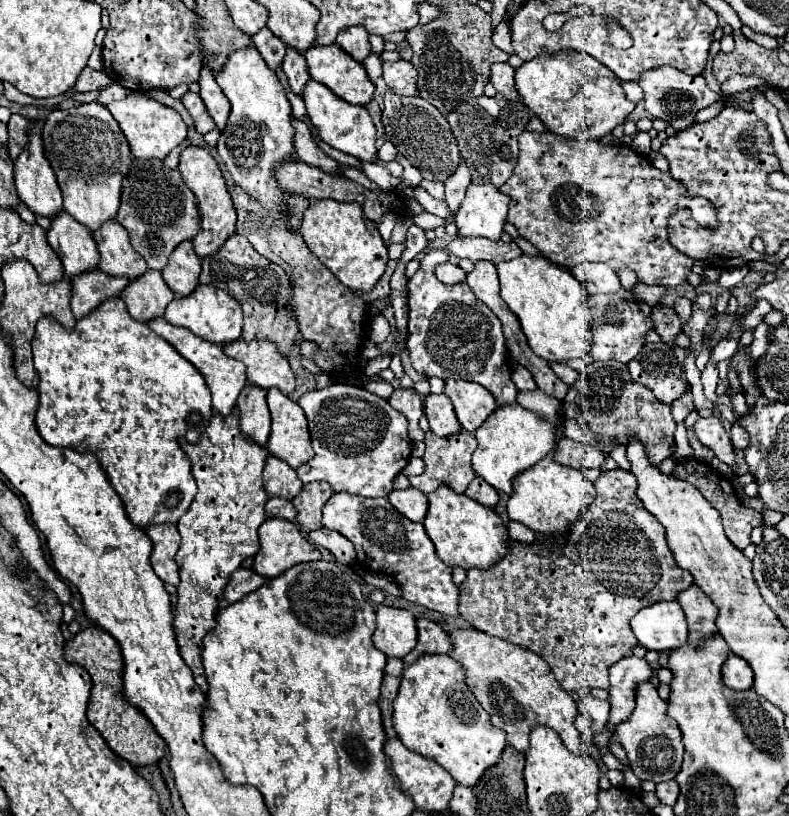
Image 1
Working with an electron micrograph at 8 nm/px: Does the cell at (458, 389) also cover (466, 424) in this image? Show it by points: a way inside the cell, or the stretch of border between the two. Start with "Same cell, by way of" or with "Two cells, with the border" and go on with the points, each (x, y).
Same cell, by way of (470, 410)

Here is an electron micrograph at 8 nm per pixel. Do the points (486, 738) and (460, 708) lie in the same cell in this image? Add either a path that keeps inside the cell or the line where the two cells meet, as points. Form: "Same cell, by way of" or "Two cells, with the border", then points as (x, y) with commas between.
Same cell, by way of (477, 719)

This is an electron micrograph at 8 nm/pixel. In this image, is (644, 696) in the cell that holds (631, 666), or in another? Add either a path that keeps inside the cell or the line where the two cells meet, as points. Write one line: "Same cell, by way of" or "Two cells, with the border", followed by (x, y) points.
Two cells, with the border (615, 735), (616, 729), (622, 723), (625, 723), (626, 719), (630, 718), (635, 709), (634, 693), (636, 685), (650, 682)

